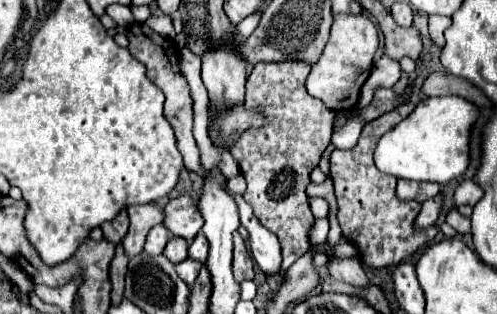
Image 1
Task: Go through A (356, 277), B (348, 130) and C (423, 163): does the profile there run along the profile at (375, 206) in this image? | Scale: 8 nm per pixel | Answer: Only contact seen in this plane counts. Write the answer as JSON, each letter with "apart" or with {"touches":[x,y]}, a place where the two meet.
{"A":{"touches":[361,261]},"B":{"touches":[356,141]},"C":{"touches":[378,141]}}

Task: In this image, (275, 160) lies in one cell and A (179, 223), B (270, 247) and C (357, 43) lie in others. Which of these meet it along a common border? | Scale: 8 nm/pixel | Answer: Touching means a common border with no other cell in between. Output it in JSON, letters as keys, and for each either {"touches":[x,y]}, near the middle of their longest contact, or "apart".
{"A":"apart","B":{"touches":[267,229]},"C":{"touches":[315,96]}}

